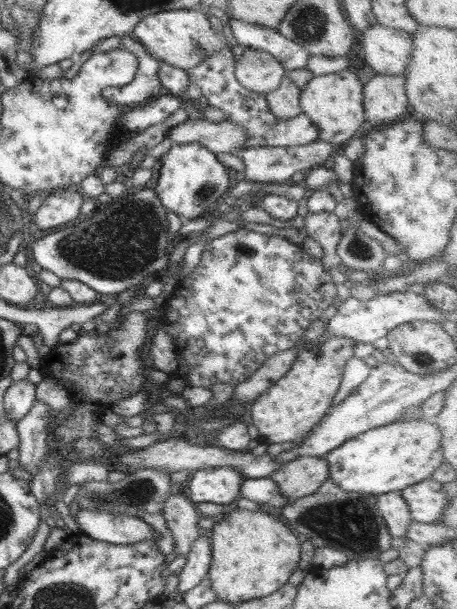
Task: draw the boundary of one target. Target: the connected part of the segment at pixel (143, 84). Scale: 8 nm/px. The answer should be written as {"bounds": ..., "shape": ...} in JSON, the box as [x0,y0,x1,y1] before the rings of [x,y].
{"bounds":[102,36,165,107],"shape":[[[123,36],[121,45],[137,58],[138,68],[135,77],[127,85],[103,88],[102,96],[113,105],[136,107],[137,103],[153,100],[153,97],[165,93],[158,78],[160,61],[131,36]]]}

